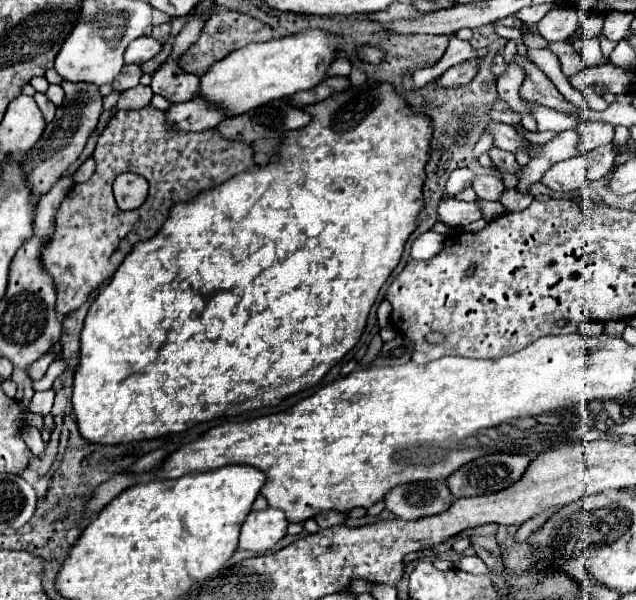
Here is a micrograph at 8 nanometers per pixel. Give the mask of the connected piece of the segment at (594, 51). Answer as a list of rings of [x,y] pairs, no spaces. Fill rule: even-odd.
[[[589,40],[585,42],[585,50],[583,50],[583,62],[585,66],[599,66],[605,62],[603,54],[601,54],[601,48],[599,48],[599,42],[597,40]]]

